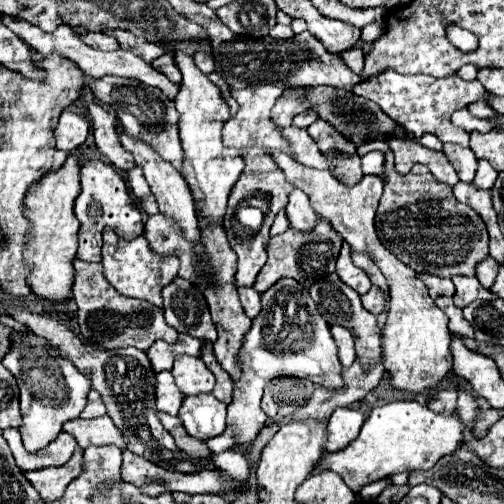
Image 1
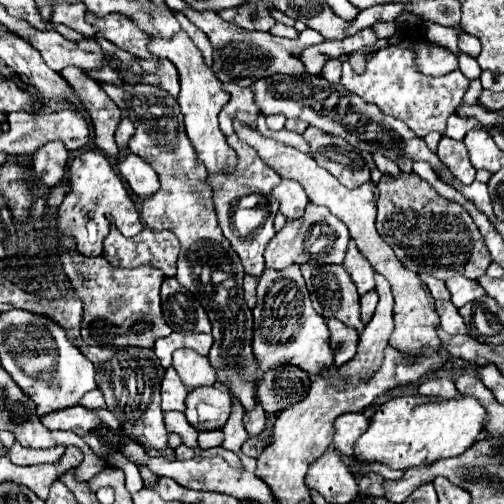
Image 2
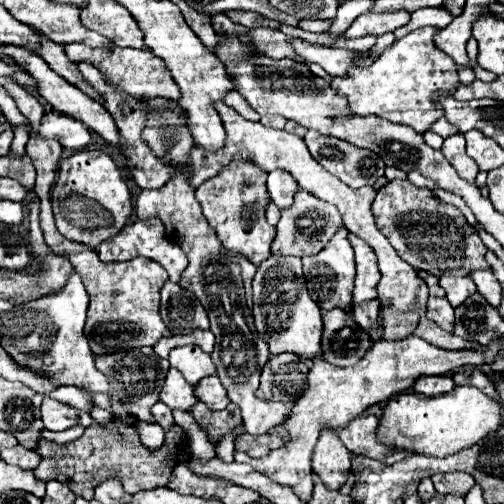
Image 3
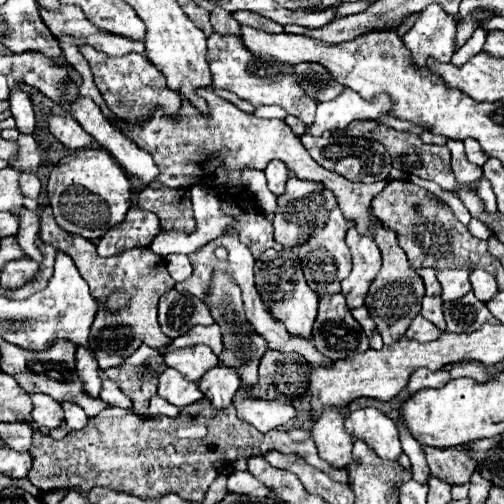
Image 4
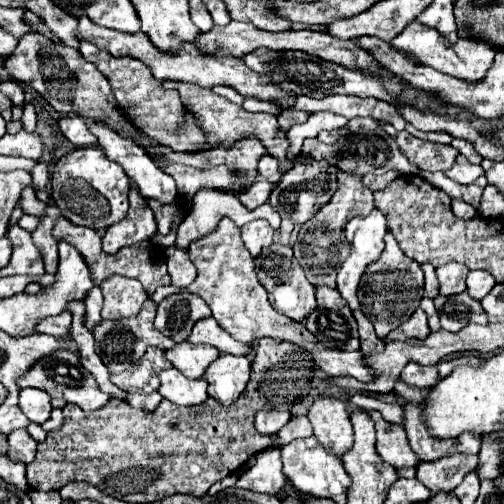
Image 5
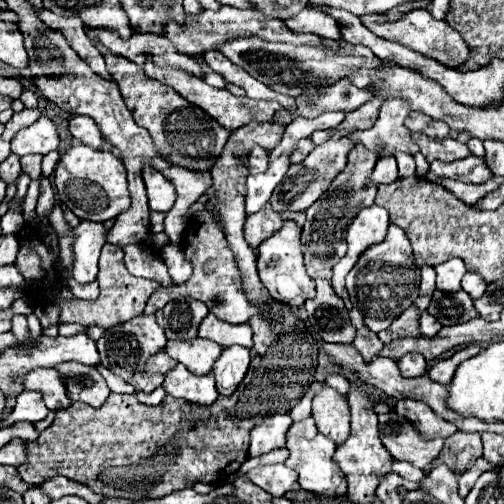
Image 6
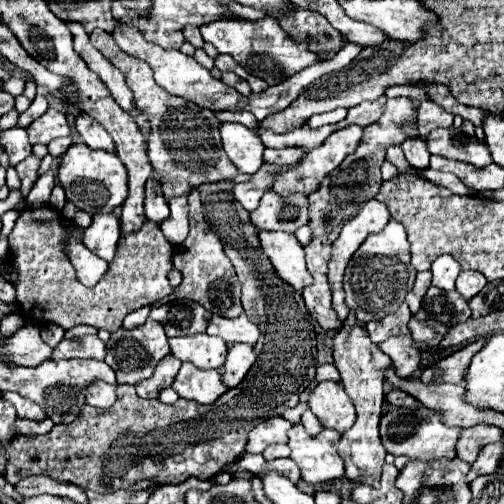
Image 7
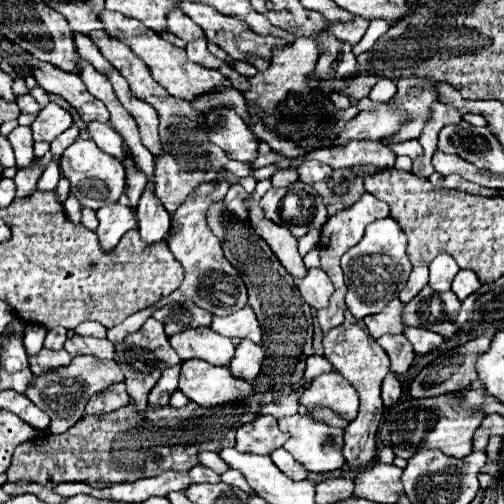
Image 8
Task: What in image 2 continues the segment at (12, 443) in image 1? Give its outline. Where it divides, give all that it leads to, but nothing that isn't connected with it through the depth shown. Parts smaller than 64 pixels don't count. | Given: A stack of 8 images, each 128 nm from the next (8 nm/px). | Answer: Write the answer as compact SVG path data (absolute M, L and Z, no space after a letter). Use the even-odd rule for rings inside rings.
M14 442L12 448L8 450L8 458L18 466L34 466L34 464L60 460L64 450L66 446L54 446L50 450L30 450L30 448L24 448L20 442Z

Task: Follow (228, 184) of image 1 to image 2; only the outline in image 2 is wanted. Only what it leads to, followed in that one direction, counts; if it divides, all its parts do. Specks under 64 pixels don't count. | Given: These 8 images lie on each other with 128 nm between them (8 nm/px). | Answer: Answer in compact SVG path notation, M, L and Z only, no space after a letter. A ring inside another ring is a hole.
M186 32L180 36L174 36L172 40L160 40L160 36L150 40L150 50L156 56L168 58L180 74L180 94L178 94L178 104L184 114L184 124L186 124L186 134L196 150L198 162L202 162L208 170L208 174L230 174L234 172L236 166L236 152L226 144L224 134L218 128L218 114L228 102L228 94L222 90L220 80L210 72L210 68L204 64L204 58L200 50L194 46L194 42L188 38Z

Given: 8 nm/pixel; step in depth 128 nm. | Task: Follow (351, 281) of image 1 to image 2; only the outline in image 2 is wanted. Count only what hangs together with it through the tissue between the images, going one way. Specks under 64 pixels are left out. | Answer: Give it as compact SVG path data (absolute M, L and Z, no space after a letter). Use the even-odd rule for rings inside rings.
M352 242L348 244L348 252L346 252L342 266L346 268L352 282L356 284L358 294L366 294L368 290L374 290L374 268L368 264L368 260L360 256L356 244Z

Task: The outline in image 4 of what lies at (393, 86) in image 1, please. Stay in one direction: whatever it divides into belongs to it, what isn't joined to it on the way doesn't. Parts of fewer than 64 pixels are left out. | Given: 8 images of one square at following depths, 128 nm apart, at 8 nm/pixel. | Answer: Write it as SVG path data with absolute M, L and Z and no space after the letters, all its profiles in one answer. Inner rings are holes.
M430 4L402 42L412 52L412 64L424 68L430 58L438 62L450 62L454 54L456 20L446 14L438 4ZM344 88L344 92L338 94L334 100L330 100L330 102L320 102L320 104L318 104L316 124L312 124L312 128L306 128L306 132L312 134L312 136L320 136L320 134L326 132L326 130L330 130L330 132L332 132L332 130L344 130L344 128L346 128L350 122L354 122L354 120L376 120L376 118L380 118L380 116L390 114L390 110L392 110L392 100L390 100L388 94L378 94L378 96L374 96L372 100L364 100L360 94L356 94L356 92L348 90L348 88Z

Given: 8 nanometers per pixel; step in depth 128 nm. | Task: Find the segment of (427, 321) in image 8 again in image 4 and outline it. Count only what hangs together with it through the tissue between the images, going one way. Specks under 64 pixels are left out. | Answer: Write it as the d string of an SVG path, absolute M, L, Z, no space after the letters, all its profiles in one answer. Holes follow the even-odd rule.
M474 292L466 294L464 298L444 304L444 316L448 322L448 332L462 332L470 334L482 328L482 324L498 324L496 318L492 318L490 310L486 308L484 302L480 302Z

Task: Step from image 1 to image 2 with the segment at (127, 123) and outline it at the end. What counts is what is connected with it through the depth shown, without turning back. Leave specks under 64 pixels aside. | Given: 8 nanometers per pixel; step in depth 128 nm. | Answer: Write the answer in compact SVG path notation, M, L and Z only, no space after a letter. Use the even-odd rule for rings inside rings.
M124 82L124 86L116 86L116 84L100 84L100 86L102 86L102 90L114 100L114 104L120 108L120 112L122 112L126 118L130 118L132 124L136 124L136 130L134 130L134 134L132 134L132 140L128 142L130 152L136 154L136 156L140 156L140 158L144 158L144 160L156 170L156 174L160 176L160 184L162 184L160 190L158 190L154 196L150 196L148 200L142 202L142 218L144 218L144 222L146 222L146 226L148 226L150 230L170 230L172 234L176 234L176 238L178 238L180 244L182 244L182 254L180 254L180 264L178 264L176 280L178 280L184 288L188 288L194 296L202 296L202 298L200 298L200 304L202 304L202 306L206 308L206 312L208 312L208 318L210 318L210 322L212 322L212 336L214 336L214 346L212 346L208 358L210 358L212 368L214 368L216 374L218 374L218 382L224 384L224 386L232 392L232 396L236 396L236 398L242 402L242 406L244 406L246 410L252 410L252 408L254 408L254 380L252 380L252 376L256 376L256 358L252 356L252 346L250 346L250 344L252 344L252 312L248 310L248 306L246 306L246 302L244 302L244 292L242 292L244 268L242 268L240 258L236 256L236 252L230 250L230 242L224 238L224 234L222 234L222 230L220 230L220 226L218 226L218 218L216 218L216 210L214 210L214 202L212 202L212 190L204 184L208 172L204 172L204 166L198 164L198 160L196 160L196 152L194 152L194 148L192 148L192 144L190 144L186 132L184 132L184 122L182 122L182 114L180 114L178 102L176 102L176 98L170 96L166 90L162 90L162 88L158 88L158 86L150 86L150 84L126 84L126 82Z

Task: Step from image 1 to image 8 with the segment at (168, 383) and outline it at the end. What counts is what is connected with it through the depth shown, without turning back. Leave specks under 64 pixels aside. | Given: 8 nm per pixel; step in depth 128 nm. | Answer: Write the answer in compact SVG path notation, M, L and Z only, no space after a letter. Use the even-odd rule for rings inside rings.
M202 360L182 362L178 390L200 406L218 406L256 394L250 382L236 380L226 366L212 366Z

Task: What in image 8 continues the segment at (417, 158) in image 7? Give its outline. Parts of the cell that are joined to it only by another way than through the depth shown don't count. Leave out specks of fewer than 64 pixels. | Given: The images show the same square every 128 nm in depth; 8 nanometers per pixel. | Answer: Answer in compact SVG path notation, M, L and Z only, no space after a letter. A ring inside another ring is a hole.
M408 140L408 142L400 142L400 144L392 144L390 148L392 148L398 156L404 154L404 156L408 156L408 158L412 158L412 160L416 160L416 158L420 158L420 156L424 154L424 150L422 150L422 146L420 146L418 140Z

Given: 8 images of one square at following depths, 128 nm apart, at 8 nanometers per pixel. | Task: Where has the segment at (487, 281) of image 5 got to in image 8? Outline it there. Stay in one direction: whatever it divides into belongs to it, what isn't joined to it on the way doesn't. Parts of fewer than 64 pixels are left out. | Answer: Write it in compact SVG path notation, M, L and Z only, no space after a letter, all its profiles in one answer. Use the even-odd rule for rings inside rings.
M460 270L458 276L452 282L452 292L460 298L466 300L470 294L474 294L480 288L480 280L472 270Z

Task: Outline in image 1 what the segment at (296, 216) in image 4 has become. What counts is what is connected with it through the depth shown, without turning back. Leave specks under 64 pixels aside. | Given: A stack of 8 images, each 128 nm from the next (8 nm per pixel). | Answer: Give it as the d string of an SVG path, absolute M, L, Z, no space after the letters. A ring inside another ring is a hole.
M320 218L320 224L316 224L316 228L312 232L306 232L306 234L288 228L284 234L270 238L270 242L268 242L268 262L260 270L260 274L254 282L254 290L262 294L272 284L276 284L280 278L294 278L308 290L316 280L322 280L324 276L334 272L336 256L340 254L340 246L342 246L340 234L324 218Z

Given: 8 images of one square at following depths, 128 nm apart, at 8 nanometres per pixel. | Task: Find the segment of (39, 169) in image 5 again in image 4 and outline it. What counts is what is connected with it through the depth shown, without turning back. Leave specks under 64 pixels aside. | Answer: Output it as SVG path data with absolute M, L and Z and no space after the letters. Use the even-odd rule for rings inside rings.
M20 174L20 192L28 198L38 198L40 194L40 180L36 174Z

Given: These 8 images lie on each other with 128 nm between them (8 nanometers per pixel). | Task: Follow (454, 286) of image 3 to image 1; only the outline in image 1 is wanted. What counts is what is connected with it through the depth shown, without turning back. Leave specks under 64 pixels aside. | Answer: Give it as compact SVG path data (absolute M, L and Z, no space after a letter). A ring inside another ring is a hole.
M454 276L452 278L454 286L456 286L456 294L454 294L454 304L458 308L466 308L470 302L474 300L492 300L492 296L496 296L494 292L482 288L482 284L476 278L468 278L468 276Z

